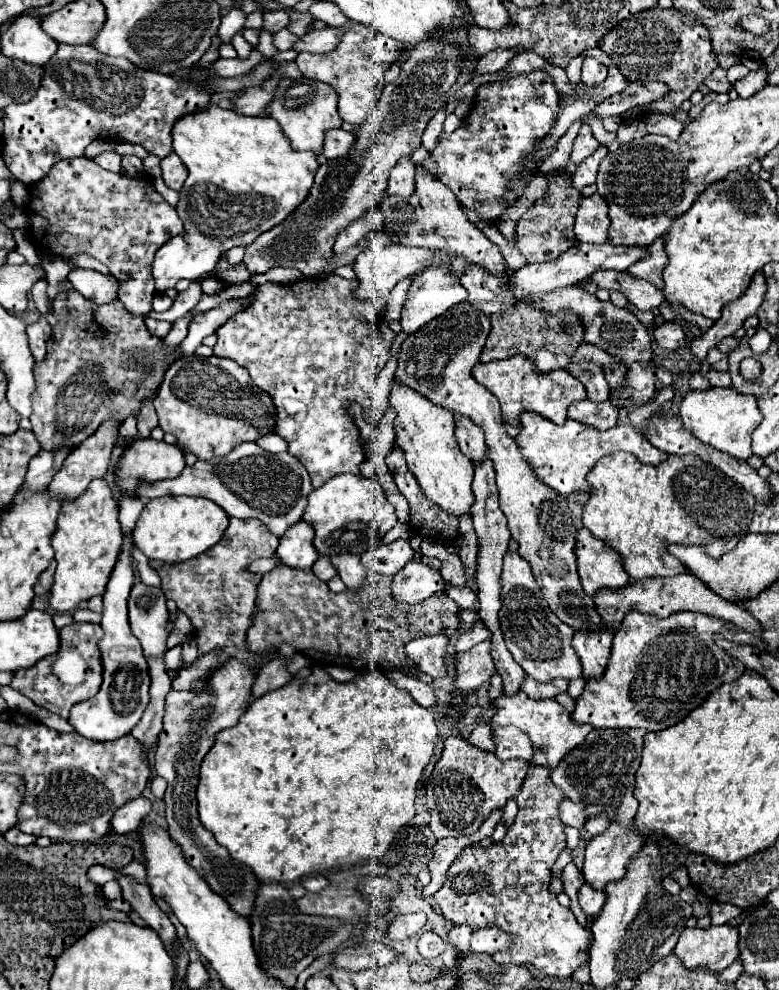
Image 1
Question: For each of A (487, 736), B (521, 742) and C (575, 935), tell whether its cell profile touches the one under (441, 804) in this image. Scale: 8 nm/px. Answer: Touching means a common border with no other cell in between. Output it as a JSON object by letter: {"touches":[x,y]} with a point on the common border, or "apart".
{"A":{"touches":[478,747]},"B":{"touches":[512,757]},"C":{"touches":[522,781]}}

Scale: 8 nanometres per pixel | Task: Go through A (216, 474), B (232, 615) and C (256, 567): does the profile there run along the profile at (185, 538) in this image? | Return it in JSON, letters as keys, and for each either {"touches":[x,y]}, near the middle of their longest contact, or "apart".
{"A":{"touches":[192,496]},"B":{"touches":[203,551]},"C":"apart"}

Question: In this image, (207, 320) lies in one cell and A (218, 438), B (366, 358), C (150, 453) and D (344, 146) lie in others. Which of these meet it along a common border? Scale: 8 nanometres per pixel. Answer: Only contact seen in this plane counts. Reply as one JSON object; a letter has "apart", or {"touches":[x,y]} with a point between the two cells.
{"A":{"touches":[188,356]},"B":{"touches":[233,314]},"C":"apart","D":"apart"}

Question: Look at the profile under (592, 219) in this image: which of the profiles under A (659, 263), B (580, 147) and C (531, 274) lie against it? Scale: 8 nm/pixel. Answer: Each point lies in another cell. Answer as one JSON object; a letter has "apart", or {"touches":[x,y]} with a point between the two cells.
{"A":"apart","B":"apart","C":{"touches":[593,243]}}

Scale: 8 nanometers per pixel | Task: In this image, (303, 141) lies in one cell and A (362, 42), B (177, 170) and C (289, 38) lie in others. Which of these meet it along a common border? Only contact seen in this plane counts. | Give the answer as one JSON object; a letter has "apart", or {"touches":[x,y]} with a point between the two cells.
{"A":{"touches":[332,89]},"B":"apart","C":"apart"}

